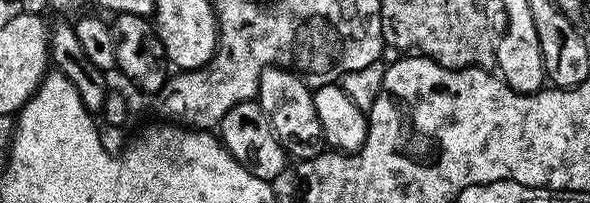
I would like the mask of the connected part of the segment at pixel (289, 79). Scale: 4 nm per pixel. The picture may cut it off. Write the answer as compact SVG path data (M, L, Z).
M267 67L260 78L258 102L260 108L270 117L274 133L289 156L296 161L313 159L325 154L326 144L322 133L322 121L318 121L318 109L314 109L313 88L304 82L295 70L286 67Z

